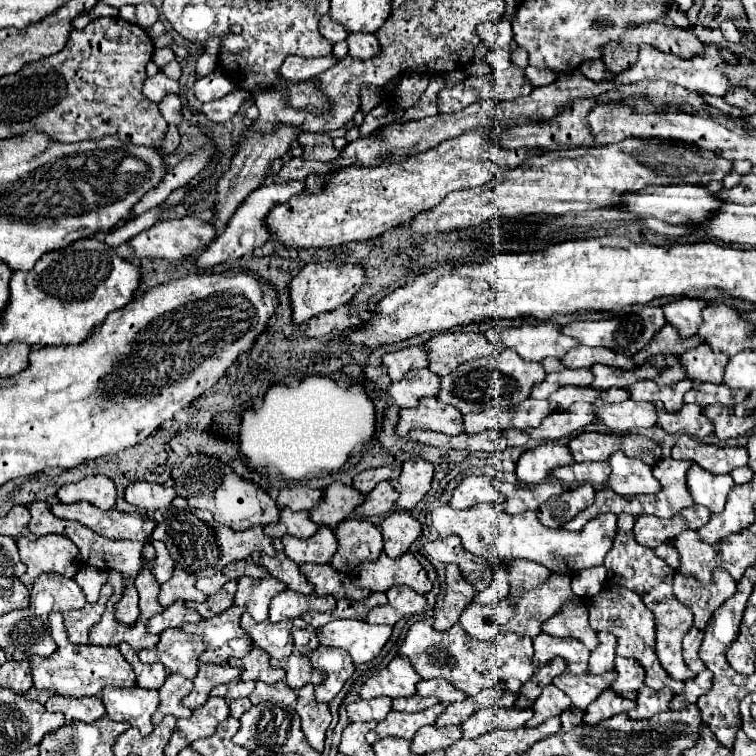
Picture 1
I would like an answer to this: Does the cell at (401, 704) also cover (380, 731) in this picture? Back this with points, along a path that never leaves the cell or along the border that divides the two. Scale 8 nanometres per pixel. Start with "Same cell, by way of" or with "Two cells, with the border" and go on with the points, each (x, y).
Two cells, with the border (392, 710), (398, 712), (416, 713), (424, 711), (425, 709), (429, 709), (429, 707), (434, 707), (435, 705), (443, 703)

